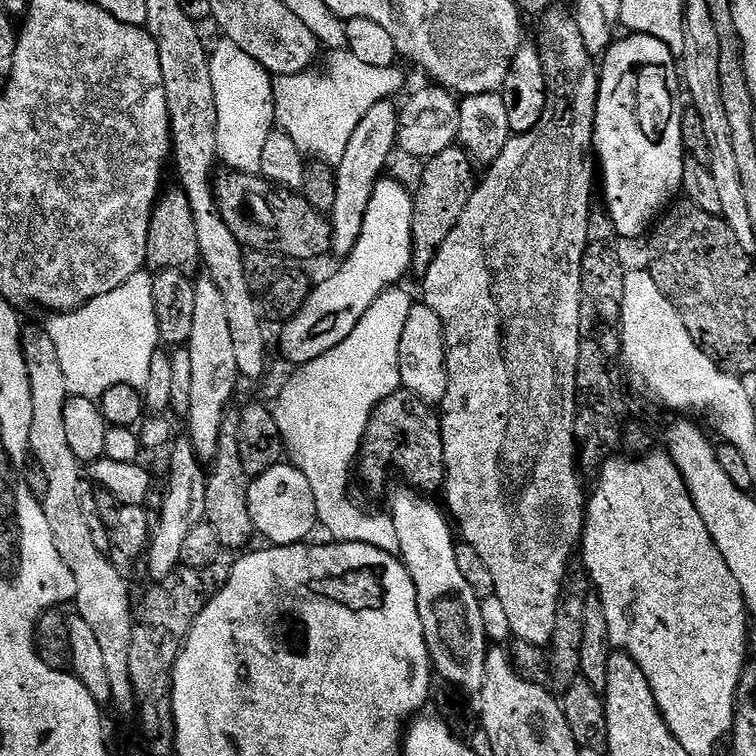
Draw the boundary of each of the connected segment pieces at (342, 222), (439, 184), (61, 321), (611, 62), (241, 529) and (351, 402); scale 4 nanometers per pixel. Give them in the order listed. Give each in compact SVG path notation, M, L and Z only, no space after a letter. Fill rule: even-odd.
M380 100L378 106L370 106L370 110L358 122L350 143L346 145L346 154L342 154L342 162L335 165L336 194L334 210L330 214L332 222L333 257L347 258L358 246L358 234L362 234L362 222L366 218L366 206L370 206L370 198L374 196L376 184L385 175L384 167L397 151L398 126L400 114L392 100Z
M460 146L442 150L442 154L434 154L423 161L424 169L420 172L420 185L414 188L414 218L412 219L412 267L417 277L423 278L430 270L430 262L434 262L436 252L450 238L450 230L462 218L462 210L466 210L466 202L476 192L478 183L477 165L471 156Z
M141 270L134 274L118 290L110 290L110 294L102 294L102 298L94 298L72 312L52 314L47 318L46 327L50 339L58 350L58 359L62 365L62 374L66 374L68 391L74 396L91 396L99 398L110 390L110 386L130 386L141 390L146 386L146 377L150 375L150 358L161 347L158 314L155 313L153 273Z
M635 34L625 37L625 40L617 39L608 47L598 68L600 89L592 142L594 156L598 161L598 176L601 181L604 179L602 204L612 219L615 235L636 240L661 219L662 213L677 199L682 189L682 170L686 159L682 142L682 118L686 100L682 95L682 72L677 57L673 56L666 42Z
M239 415L225 416L222 422L222 434L218 442L218 454L210 461L210 471L207 473L208 485L206 486L205 521L214 526L221 547L230 552L244 547L256 534L253 519L250 518L247 498L250 477L246 466L242 466L242 454L238 450L239 425Z
M393 286L385 290L374 306L366 310L362 322L354 326L354 334L346 342L338 342L334 350L326 350L314 362L299 365L274 403L274 415L287 455L306 474L314 492L319 527L325 528L333 541L365 544L393 554L399 553L400 548L391 515L367 512L358 501L352 500L351 488L354 465L372 411L401 387L400 359L395 354L376 356L376 348L394 350L400 344L400 331L406 327L404 320L414 303L413 297L408 297L402 289ZM332 364L340 364L340 368L331 372Z

